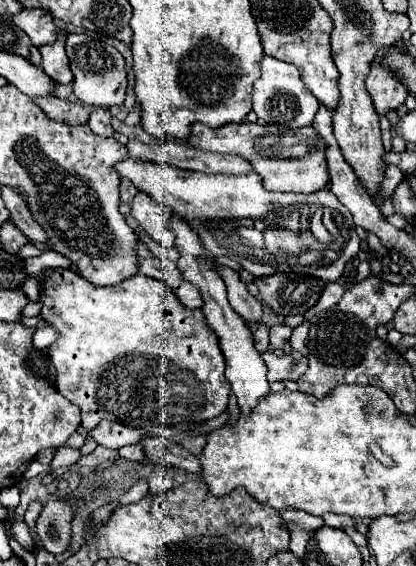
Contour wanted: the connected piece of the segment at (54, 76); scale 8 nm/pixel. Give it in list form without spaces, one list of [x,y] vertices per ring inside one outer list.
[[[60,31],[60,39],[58,41],[40,47],[42,69],[46,71],[46,75],[54,83],[70,85],[72,83],[72,71],[70,71],[68,57],[66,57],[66,51],[64,51],[64,39],[66,39],[66,31]]]

